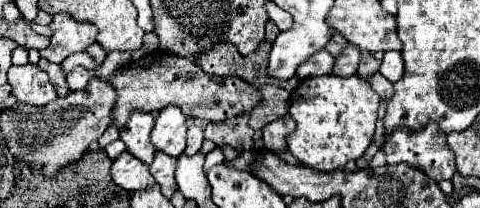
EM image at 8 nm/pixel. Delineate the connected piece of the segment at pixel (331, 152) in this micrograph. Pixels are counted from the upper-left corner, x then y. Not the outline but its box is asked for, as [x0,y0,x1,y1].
[287,75,379,173]

